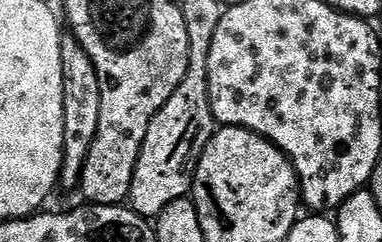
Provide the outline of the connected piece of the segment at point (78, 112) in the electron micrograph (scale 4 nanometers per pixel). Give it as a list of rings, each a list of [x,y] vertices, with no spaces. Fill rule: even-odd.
[[[73,34],[62,37],[60,66],[64,69],[64,154],[58,183],[63,189],[77,189],[82,182],[88,150],[92,150],[92,142],[96,142],[96,129],[100,127],[100,78],[96,74],[96,66],[92,66],[92,58],[88,58],[84,46],[80,46]]]

